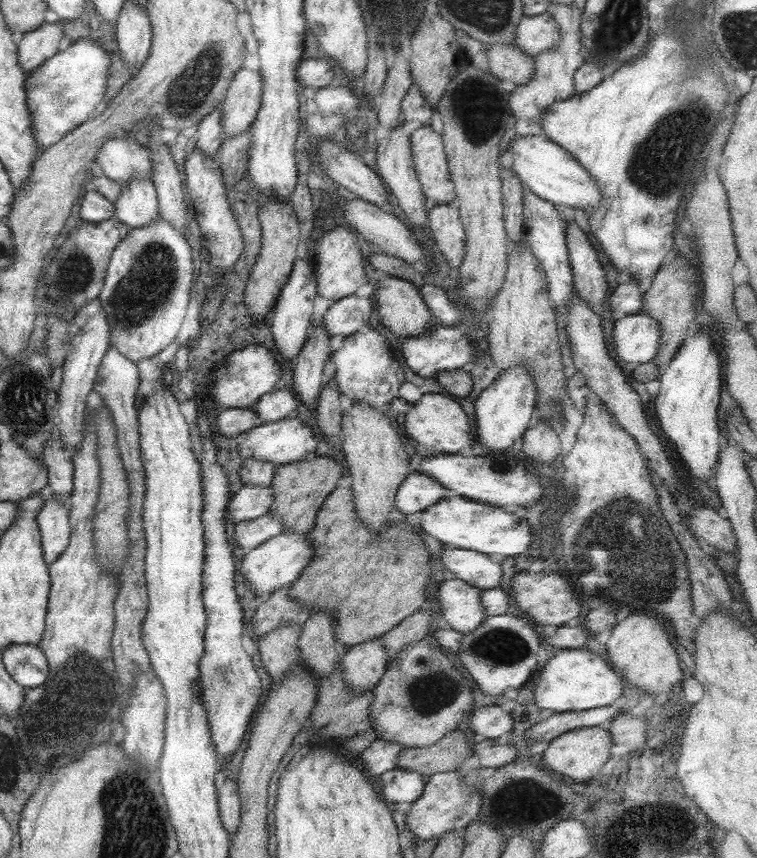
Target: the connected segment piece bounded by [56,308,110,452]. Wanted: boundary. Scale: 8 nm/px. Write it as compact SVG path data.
M100 308L95 314L90 314L87 321L78 329L78 332L71 336L66 350L66 355L62 364L62 374L58 378L58 388L56 391L56 407L58 408L59 424L57 426L61 441L71 452L79 447L79 441L83 439L85 431L84 412L87 394L91 392L97 367L101 362L102 356L109 346L109 324L105 321L104 313Z

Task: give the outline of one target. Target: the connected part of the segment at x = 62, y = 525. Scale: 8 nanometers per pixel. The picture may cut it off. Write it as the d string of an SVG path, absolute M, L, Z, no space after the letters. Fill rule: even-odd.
M45 492L43 505L35 517L39 532L42 560L53 563L66 549L69 540L69 515L67 502L57 501Z

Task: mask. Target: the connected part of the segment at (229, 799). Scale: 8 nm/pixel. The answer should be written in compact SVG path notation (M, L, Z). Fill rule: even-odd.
M225 778L216 790L216 800L222 828L231 836L236 831L240 817L240 798L237 795L236 782Z

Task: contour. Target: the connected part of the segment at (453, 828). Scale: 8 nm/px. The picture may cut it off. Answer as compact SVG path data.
M460 772L435 773L425 778L425 787L419 798L412 802L406 812L405 825L417 838L427 840L447 832L462 832L470 823L476 821L476 814L481 808L479 784L464 784Z

